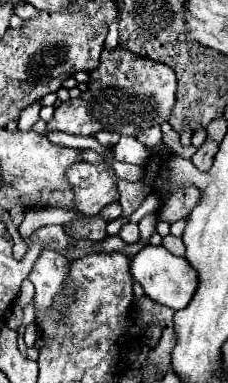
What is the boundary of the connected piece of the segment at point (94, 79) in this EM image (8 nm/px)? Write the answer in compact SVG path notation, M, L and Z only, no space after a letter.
M123 46L103 50L101 64L89 72L89 90L55 108L47 130L61 130L75 136L95 136L99 130L111 130L123 136L137 136L139 132L169 120L175 92L175 72L167 64L143 58Z

